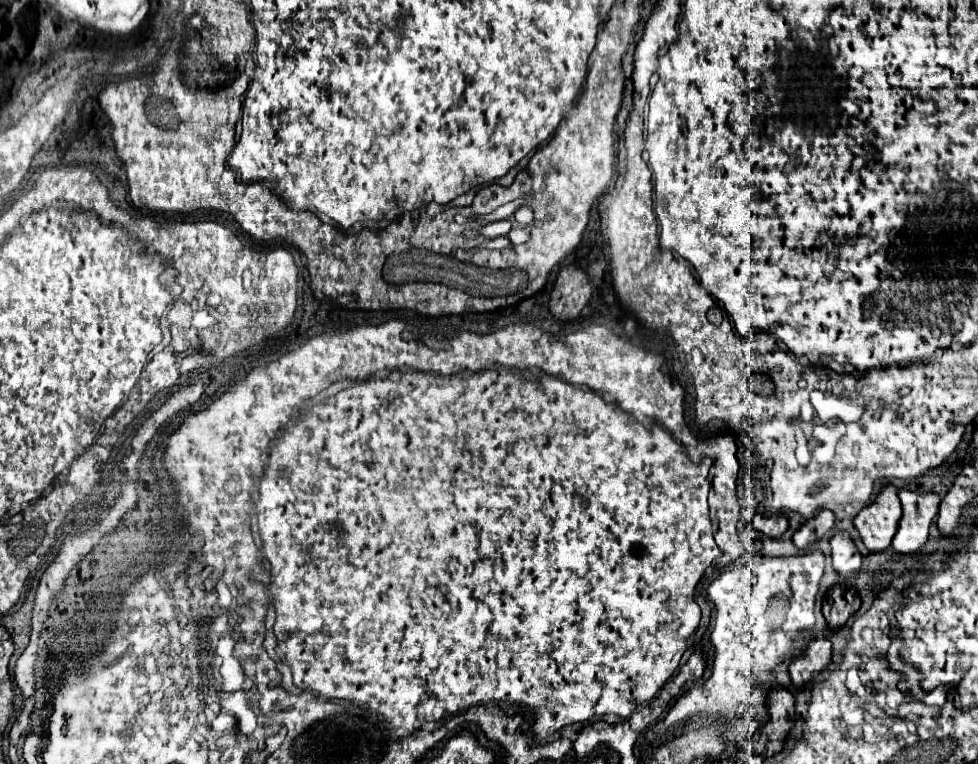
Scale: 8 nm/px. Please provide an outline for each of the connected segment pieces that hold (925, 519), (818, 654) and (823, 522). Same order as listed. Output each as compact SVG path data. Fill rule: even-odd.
M902 489L900 501L904 515L900 519L900 527L892 541L892 547L900 553L914 553L928 541L928 529L938 513L940 495Z
M816 635L808 643L808 647L804 647L802 655L790 663L790 677L792 677L794 689L800 689L800 685L806 685L830 663L830 649L832 649L832 643L824 635Z
M830 510L820 511L814 518L814 528L818 534L823 535L834 526L836 516Z

